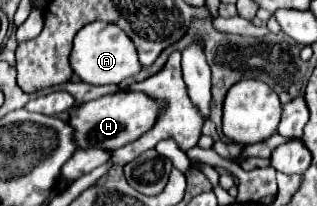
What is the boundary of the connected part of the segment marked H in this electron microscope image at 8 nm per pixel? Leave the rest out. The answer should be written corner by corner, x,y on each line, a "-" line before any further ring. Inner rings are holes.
114,93
74,107
70,111
68,123
72,123
72,139
76,141
76,147
88,149
88,145
96,145
100,149
114,151
146,133
160,115
160,109
162,105
158,101
152,101
144,93

